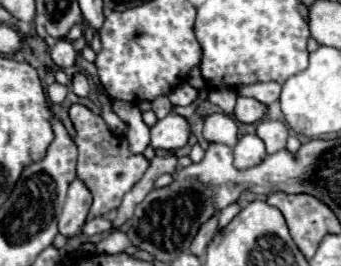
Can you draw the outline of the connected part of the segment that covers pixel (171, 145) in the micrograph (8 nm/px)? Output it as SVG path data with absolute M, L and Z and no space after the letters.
M169 113L151 127L151 145L155 149L181 149L189 143L191 127L185 117Z

